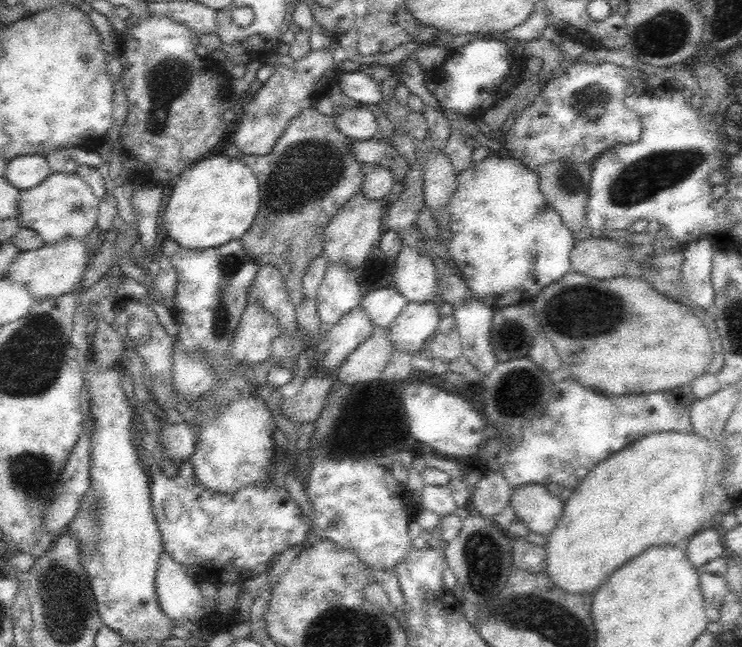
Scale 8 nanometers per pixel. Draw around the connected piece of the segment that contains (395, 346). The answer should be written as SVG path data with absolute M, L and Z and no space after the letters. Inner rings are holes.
M432 302L407 303L387 328L393 352L417 354L435 331L442 311Z

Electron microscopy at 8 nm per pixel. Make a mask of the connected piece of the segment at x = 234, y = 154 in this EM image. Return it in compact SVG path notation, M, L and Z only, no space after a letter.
M315 106L300 109L286 125L282 134L278 137L272 150L264 156L248 155L233 144L224 144L224 154L230 158L238 158L254 171L258 184L260 184L260 204L256 218L246 234L240 238L240 245L244 247L246 255L252 257L258 265L272 265L281 272L288 301L296 306L302 302L304 290L302 280L306 269L324 252L324 230L335 214L362 190L363 171L362 164L352 154L352 139L344 136L338 130L334 116L320 113Z

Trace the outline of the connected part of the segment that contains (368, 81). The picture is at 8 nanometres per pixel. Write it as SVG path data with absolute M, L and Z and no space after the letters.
M344 71L344 74L337 78L337 84L348 98L356 100L363 106L370 104L379 104L381 97L380 85L378 81L374 81L369 75L362 71Z

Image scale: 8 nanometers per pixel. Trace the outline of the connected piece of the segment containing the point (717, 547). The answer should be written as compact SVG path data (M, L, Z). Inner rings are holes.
M708 526L692 536L684 551L688 562L697 569L703 568L704 564L708 564L714 558L721 557L723 550L724 545L720 534Z

